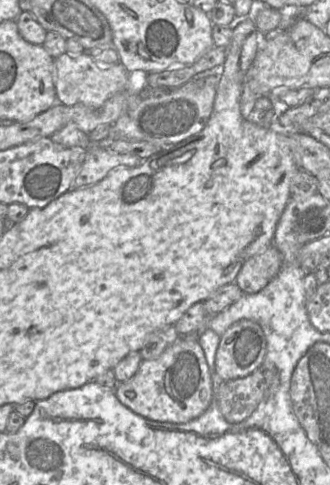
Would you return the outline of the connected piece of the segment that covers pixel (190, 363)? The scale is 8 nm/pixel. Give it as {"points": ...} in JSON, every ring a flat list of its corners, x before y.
{"points":[[198,333,194,334,186,334,186,335,180,335,170,346,168,346,165,351,158,356,155,359,152,360,142,360,138,371,136,374,129,380,120,382,117,384,117,387,115,389,115,395,119,402,128,410,133,412,134,414,138,415,141,418,148,419,150,421,155,421,159,423,174,423,174,424,180,424,180,423,186,423,193,419,198,418,201,416,208,407,212,404,212,402,215,400,215,388,216,388,216,380,217,378,211,374,207,360,205,358,205,354,203,352,203,349,201,348,199,342,198,342,199,336]]}

